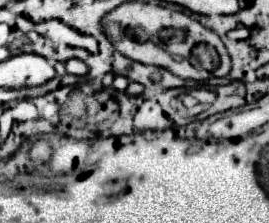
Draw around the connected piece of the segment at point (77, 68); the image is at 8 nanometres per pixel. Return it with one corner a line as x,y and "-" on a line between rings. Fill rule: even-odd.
76,58
70,59
65,66
67,73
71,75
85,76
88,73
88,67
86,64

